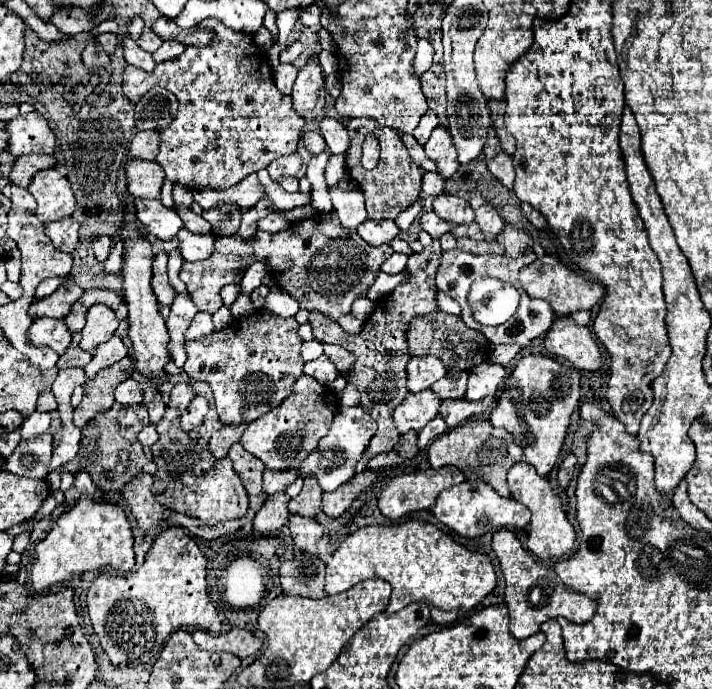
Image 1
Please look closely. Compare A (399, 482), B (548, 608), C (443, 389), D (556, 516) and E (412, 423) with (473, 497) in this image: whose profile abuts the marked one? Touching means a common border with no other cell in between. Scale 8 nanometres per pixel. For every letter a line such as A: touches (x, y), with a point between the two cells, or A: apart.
A: touches (444, 489)
B: touches (506, 528)
C: apart
D: touches (526, 506)
E: apart

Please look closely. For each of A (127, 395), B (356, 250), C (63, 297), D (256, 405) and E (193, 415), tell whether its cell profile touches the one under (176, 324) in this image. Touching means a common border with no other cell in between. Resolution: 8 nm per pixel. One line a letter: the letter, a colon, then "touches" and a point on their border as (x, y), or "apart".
A: apart
B: touches (193, 300)
C: apart
D: touches (186, 353)
E: apart

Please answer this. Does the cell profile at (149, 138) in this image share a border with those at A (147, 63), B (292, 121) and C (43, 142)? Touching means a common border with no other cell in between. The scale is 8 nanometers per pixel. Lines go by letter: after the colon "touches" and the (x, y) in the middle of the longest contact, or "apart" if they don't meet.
A: apart
B: touches (158, 145)
C: apart

